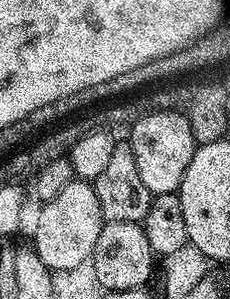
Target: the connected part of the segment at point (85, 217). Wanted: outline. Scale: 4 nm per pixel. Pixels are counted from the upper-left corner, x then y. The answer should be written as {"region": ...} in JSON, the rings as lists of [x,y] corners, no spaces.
{"region":[[[73,180],[66,184],[66,188],[62,188],[62,192],[58,192],[58,196],[54,196],[54,200],[43,203],[39,208],[41,210],[36,214],[36,231],[32,234],[31,245],[38,252],[42,264],[46,264],[49,270],[56,271],[74,268],[82,261],[91,259],[94,244],[98,240],[98,232],[102,232],[105,223],[93,183]]]}

